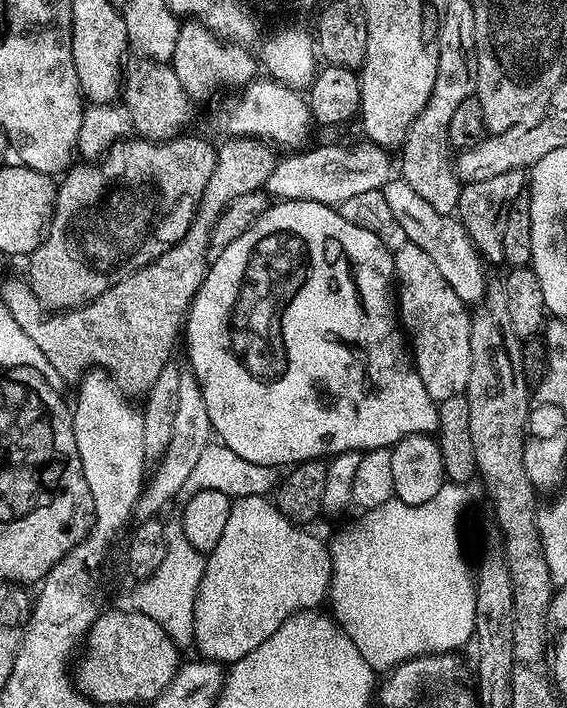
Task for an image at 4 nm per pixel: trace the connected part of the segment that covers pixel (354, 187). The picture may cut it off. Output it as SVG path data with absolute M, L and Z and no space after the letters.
M363 142L357 148L342 148L332 144L326 148L314 148L310 152L296 150L279 157L270 170L266 185L269 197L281 200L305 200L338 206L346 198L366 194L366 190L381 191L393 179L394 160L385 149L371 142Z

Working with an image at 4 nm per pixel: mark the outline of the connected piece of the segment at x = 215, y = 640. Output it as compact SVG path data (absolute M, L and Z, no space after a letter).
M242 496L233 503L218 544L207 553L204 578L196 599L194 644L200 647L201 657L231 666L246 658L250 650L262 646L296 612L316 610L323 600L325 603L332 586L332 553L327 543L323 544L304 528L307 527L289 520L271 499Z

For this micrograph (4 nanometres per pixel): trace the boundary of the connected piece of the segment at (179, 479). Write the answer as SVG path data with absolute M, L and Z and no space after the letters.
M190 372L181 373L178 384L178 407L174 414L173 437L167 447L166 454L157 463L156 472L147 479L143 492L136 504L135 517L139 521L146 521L157 517L158 513L176 494L183 491L186 480L194 470L199 456L212 442L212 423L206 411L205 398L196 376Z

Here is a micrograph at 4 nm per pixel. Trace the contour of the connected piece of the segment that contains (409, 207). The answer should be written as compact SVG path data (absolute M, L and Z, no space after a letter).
M402 178L393 179L383 189L383 194L390 206L390 211L394 213L394 218L398 221L398 226L402 226L402 230L406 230L408 243L418 246L418 250L426 250L426 254L434 261L434 266L438 266L442 278L446 278L446 282L450 282L450 290L454 290L454 294L458 294L458 298L462 298L464 304L479 305L486 296L486 289L489 287L490 281L484 277L485 261L476 251L474 242L470 242L470 234L466 234L460 219L455 215L438 214L438 210L434 210L434 206L430 206L430 202L426 202L426 198L418 198L418 194L414 194L414 190L410 190Z

